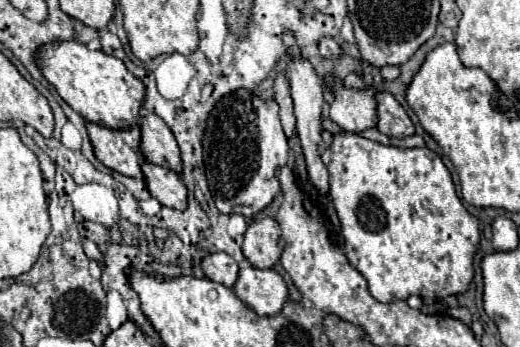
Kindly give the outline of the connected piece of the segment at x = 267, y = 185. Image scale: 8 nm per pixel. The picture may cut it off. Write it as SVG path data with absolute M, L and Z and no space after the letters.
M237 89L237 91L233 91L233 93L223 95L223 97L215 103L215 107L211 109L211 113L209 113L209 117L207 117L207 127L205 127L205 135L203 135L203 159L205 159L207 183L209 183L209 189L211 189L211 195L213 195L213 201L215 201L215 205L217 205L217 209L219 209L221 213L229 213L229 215L231 215L231 213L239 213L239 215L245 215L247 219L255 217L261 209L265 209L265 207L279 195L281 187L279 187L277 175L279 175L281 167L287 163L287 159L289 159L287 137L285 137L283 127L281 127L281 121L279 121L279 105L277 105L273 99L261 99L261 97L257 97L255 93L251 93L251 91L247 91L247 89Z

